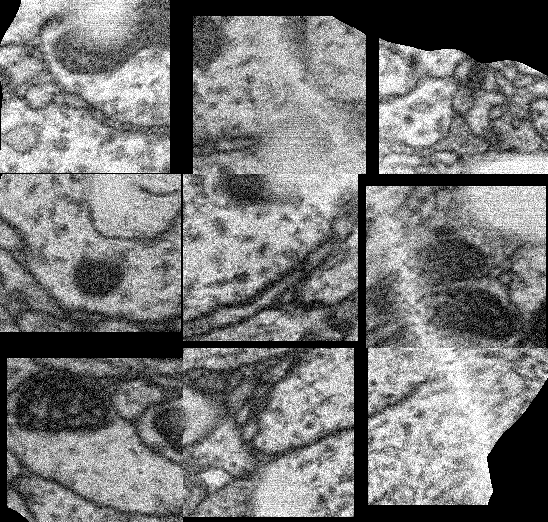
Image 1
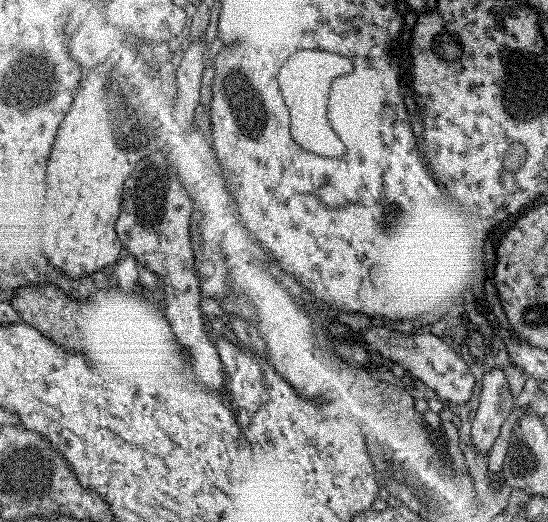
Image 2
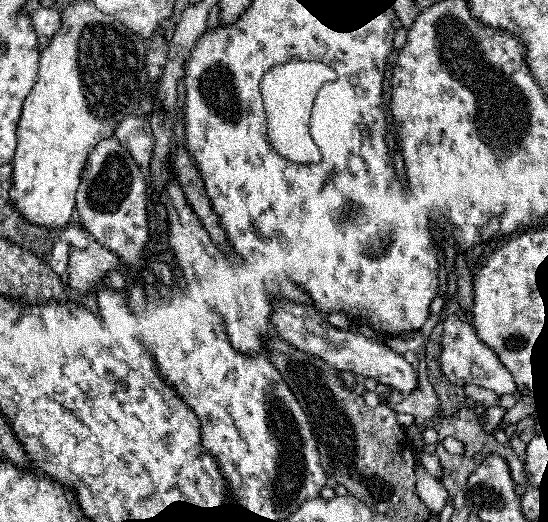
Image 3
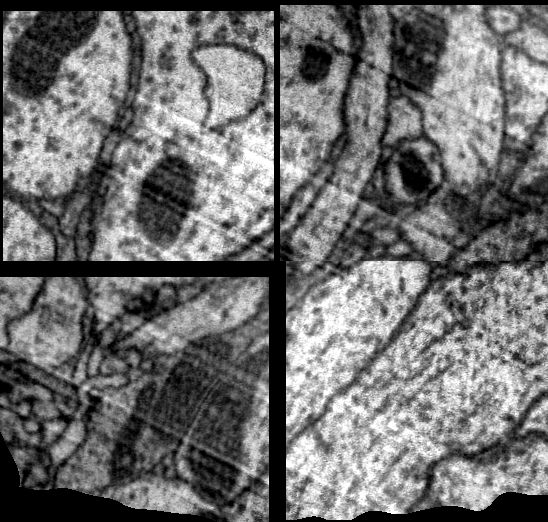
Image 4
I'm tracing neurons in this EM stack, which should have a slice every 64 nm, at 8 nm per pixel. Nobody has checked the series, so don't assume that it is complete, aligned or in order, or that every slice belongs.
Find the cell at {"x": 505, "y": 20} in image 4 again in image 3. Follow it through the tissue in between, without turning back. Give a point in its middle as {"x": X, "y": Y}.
{"x": 46, "y": 21}

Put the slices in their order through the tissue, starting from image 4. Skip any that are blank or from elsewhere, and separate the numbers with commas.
4, 1, 3, 2

